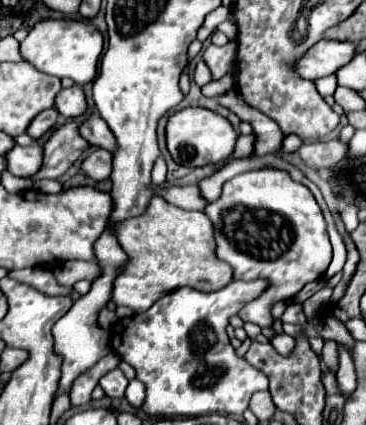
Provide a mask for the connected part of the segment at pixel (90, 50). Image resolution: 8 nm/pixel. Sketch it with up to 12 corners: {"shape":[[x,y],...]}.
{"shape":[[45,19],[21,43],[39,71],[77,85],[95,79],[101,31]]}

